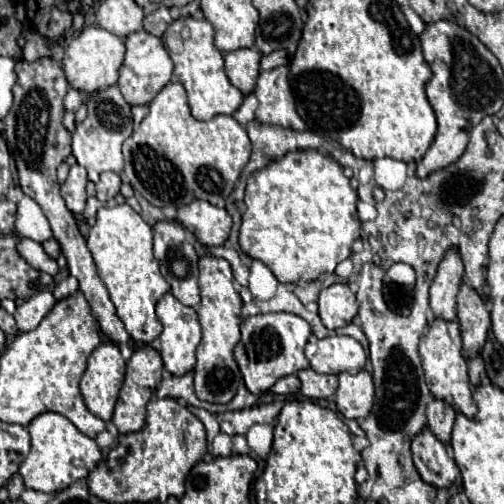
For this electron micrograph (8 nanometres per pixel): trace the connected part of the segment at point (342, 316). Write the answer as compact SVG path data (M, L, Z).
M332 284L320 292L320 318L328 330L338 330L352 322L358 312L358 302L348 284Z

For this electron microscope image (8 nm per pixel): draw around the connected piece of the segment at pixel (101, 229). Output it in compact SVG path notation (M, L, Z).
M128 204L100 208L96 224L86 238L88 250L98 268L98 276L108 288L116 316L122 320L126 332L138 344L150 344L162 332L162 324L154 312L158 300L170 290L170 284L160 274L158 262L152 254L152 228Z

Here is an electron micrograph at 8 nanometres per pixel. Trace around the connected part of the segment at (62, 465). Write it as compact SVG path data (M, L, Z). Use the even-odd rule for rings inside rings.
M44 412L36 416L30 422L28 432L32 436L32 448L18 470L24 478L26 488L54 494L58 490L68 488L76 480L86 478L86 474L94 470L102 460L102 452L98 444L90 436L82 434L66 416L58 412Z

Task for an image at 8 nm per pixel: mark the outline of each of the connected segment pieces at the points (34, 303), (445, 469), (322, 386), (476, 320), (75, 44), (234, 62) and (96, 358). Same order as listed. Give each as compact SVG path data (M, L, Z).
M42 288L40 292L36 292L32 298L28 298L26 302L22 302L16 312L16 324L20 332L30 332L34 330L52 310L52 306L56 304L56 298L52 296L52 292L48 292L46 288Z
M428 426L412 440L412 460L422 480L436 488L450 486L460 474L456 462L448 456L446 444L440 442Z
M310 368L300 370L298 378L302 382L300 392L310 398L310 400L322 400L322 398L330 398L336 392L338 386L338 378L332 374L318 374Z
M462 282L458 292L458 322L464 342L464 356L472 358L482 350L486 342L490 328L490 312L486 310L480 294L466 282Z
M88 26L84 28L78 36L70 40L70 44L64 50L62 58L62 68L66 74L66 80L72 88L78 92L96 92L98 88L108 88L116 84L118 80L118 68L124 60L124 40L118 38L116 34L100 28L100 26Z
M242 48L224 54L226 76L242 92L250 94L260 74L260 52L256 48Z
M114 342L100 344L88 358L86 372L80 380L80 392L88 410L104 422L112 420L124 368L126 362Z

